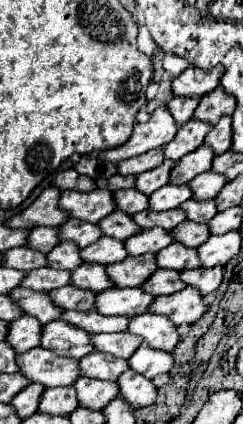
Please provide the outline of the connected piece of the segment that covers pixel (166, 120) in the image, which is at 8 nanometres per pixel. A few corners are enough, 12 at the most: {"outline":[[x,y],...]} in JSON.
{"outline":[[158,107],[150,121],[138,123],[132,137],[108,157],[136,157],[172,141],[178,131],[168,107]]}

